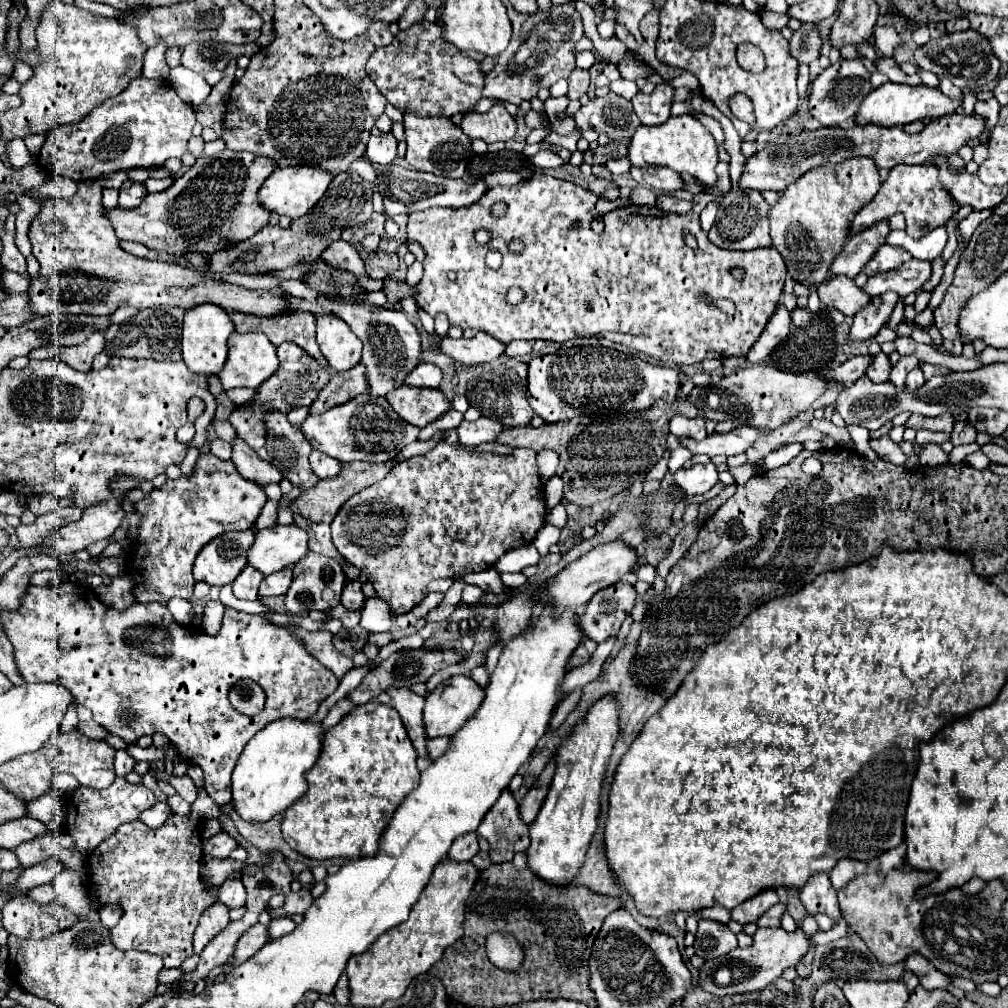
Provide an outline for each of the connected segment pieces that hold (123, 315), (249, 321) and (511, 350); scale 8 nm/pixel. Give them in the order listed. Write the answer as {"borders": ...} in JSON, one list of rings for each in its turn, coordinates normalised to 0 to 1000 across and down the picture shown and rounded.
{"borders":[[[[120,304],[118,305],[112,313],[109,313],[109,322],[110,321],[121,321],[126,319],[126,316],[131,315],[138,310],[137,307],[134,307],[130,304]]],[[[291,308],[287,310],[287,313],[269,313],[269,315],[243,313],[241,310],[229,310],[229,317],[233,321],[233,327],[239,331],[259,329],[273,343],[277,343],[279,339],[291,339],[299,343],[303,349],[307,349],[307,353],[311,353],[318,361],[318,365],[330,371],[330,367],[326,365],[326,359],[318,353],[318,347],[313,339],[313,317],[314,317],[313,310]]],[[[509,337],[503,341],[501,345],[501,353],[509,355],[509,353],[519,353],[527,349],[527,339],[525,337]]]]}

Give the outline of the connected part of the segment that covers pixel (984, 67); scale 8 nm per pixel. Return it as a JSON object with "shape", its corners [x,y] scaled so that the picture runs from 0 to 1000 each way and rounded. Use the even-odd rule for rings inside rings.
{"shape":[[[967,30],[936,34],[930,40],[922,40],[920,44],[908,50],[908,62],[914,69],[922,69],[926,73],[939,75],[953,89],[955,87],[963,87],[963,89],[983,87],[989,81],[989,73],[991,73],[991,60],[983,52],[979,40]]]}

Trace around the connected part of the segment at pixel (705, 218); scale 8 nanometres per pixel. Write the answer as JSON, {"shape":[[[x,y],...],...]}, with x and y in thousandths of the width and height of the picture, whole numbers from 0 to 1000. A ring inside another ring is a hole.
{"shape":[[[703,200],[703,202],[697,206],[697,210],[695,210],[695,224],[697,224],[699,230],[707,224],[709,212],[711,212],[711,200]]]}

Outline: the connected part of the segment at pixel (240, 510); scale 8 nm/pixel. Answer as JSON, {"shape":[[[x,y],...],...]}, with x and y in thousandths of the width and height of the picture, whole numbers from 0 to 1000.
{"shape":[[[199,450],[191,470],[166,476],[160,484],[152,484],[142,496],[134,498],[140,522],[128,560],[134,565],[142,565],[142,575],[148,577],[148,583],[132,583],[132,593],[136,597],[160,599],[166,599],[170,593],[189,595],[193,579],[189,563],[195,548],[221,528],[249,524],[263,496],[261,486],[249,476],[243,476],[229,456],[217,456],[211,450]]]}

